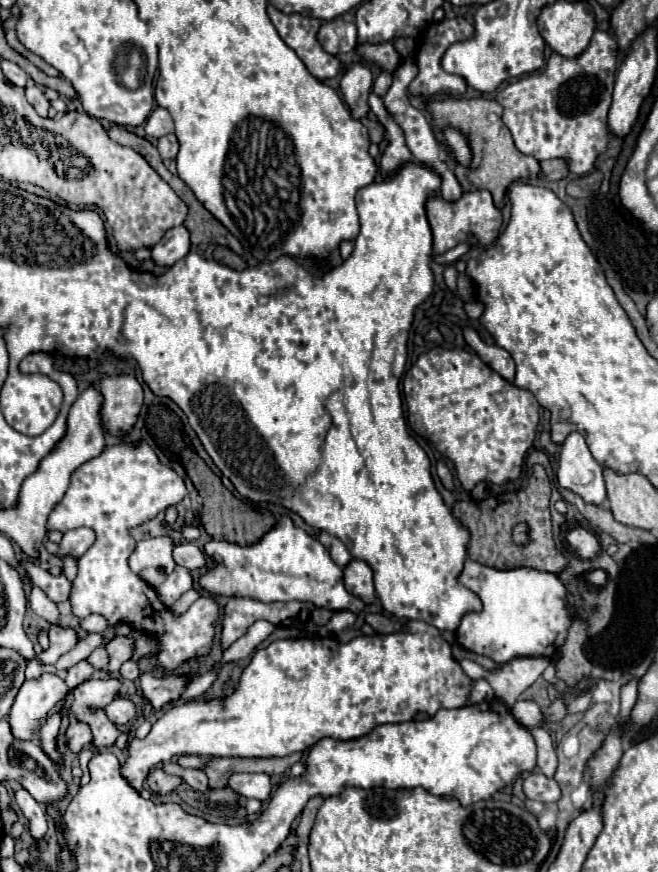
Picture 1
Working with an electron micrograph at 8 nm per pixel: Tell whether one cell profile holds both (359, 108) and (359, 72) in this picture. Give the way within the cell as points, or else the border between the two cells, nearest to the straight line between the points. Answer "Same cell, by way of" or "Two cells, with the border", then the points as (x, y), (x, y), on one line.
Same cell, by way of (352, 102)

